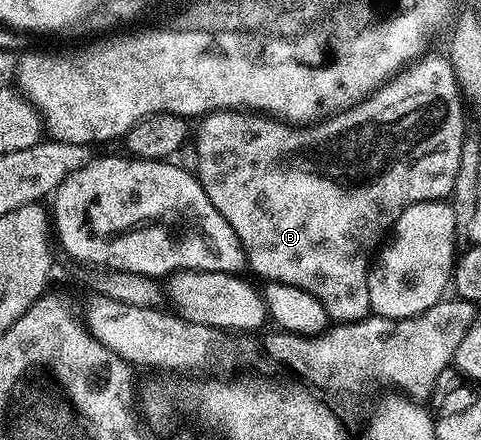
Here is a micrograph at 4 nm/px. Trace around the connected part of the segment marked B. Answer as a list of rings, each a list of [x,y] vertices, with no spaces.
[[[427,56],[397,74],[386,85],[380,86],[370,98],[364,102],[322,121],[314,128],[290,128],[277,120],[266,120],[261,116],[240,116],[235,112],[216,111],[204,114],[198,119],[193,130],[193,144],[197,148],[199,169],[197,177],[205,196],[229,220],[233,232],[243,246],[247,256],[247,266],[255,269],[267,282],[284,282],[297,288],[305,288],[317,300],[321,300],[321,308],[325,308],[328,319],[332,323],[360,322],[372,313],[369,304],[369,280],[367,272],[371,268],[373,255],[380,249],[381,243],[388,237],[395,221],[409,208],[418,202],[435,202],[448,197],[457,180],[457,163],[461,160],[461,144],[465,133],[463,126],[464,95],[459,88],[459,81],[450,61],[446,57]]]

